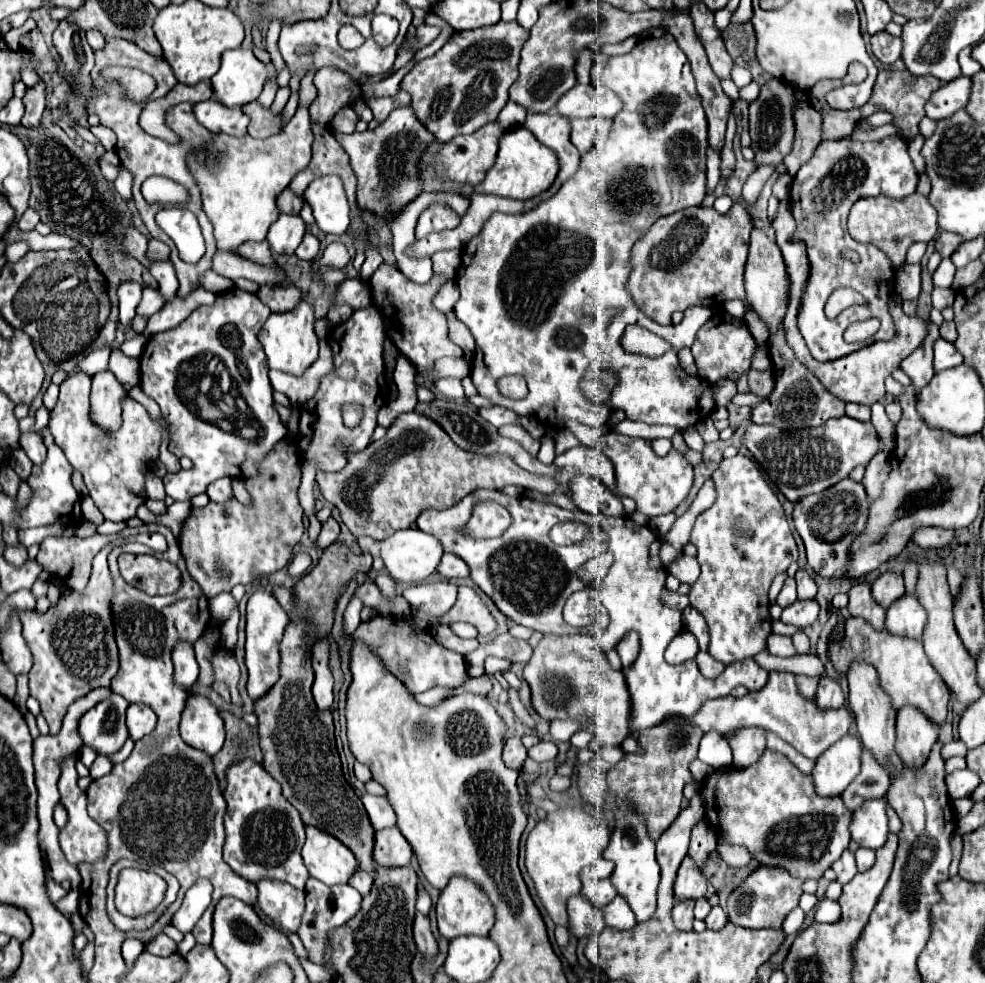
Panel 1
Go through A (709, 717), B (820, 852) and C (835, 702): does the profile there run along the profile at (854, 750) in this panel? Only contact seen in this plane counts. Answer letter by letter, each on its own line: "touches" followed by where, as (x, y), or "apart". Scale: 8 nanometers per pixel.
A: touches (833, 743)
B: touches (818, 793)
C: apart

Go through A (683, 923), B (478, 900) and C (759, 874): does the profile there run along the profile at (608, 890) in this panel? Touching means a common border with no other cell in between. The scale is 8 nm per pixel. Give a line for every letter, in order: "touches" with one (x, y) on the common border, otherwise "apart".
A: apart
B: apart
C: apart

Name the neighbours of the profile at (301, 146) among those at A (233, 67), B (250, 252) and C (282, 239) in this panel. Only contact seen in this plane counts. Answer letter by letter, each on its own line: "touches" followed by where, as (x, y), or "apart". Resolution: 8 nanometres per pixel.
A: apart
B: touches (250, 241)
C: touches (269, 227)

